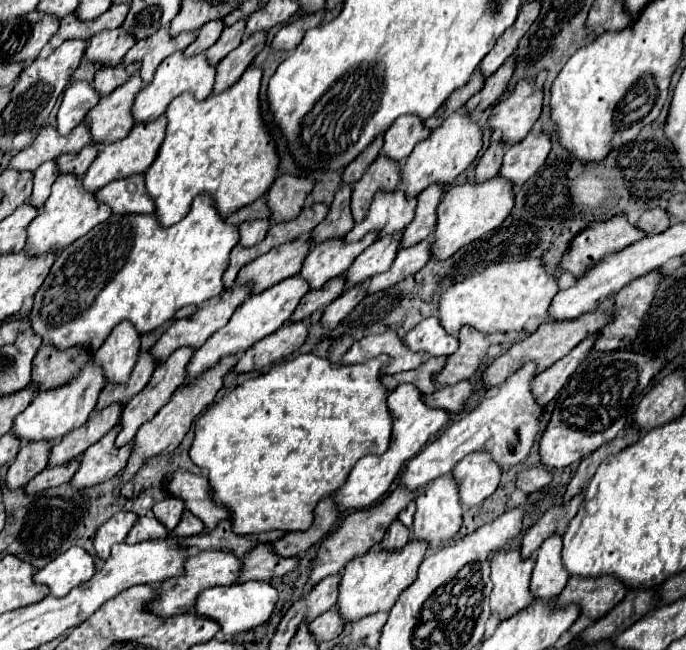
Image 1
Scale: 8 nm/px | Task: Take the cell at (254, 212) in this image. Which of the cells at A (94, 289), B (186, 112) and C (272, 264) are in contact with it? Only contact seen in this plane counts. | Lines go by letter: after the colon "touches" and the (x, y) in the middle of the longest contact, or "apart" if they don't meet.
A: touches (230, 223)
B: touches (245, 205)
C: apart

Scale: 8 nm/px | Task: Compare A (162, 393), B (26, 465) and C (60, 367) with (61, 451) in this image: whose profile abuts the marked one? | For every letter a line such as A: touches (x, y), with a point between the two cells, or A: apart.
A: touches (121, 413)
B: touches (49, 453)
C: apart

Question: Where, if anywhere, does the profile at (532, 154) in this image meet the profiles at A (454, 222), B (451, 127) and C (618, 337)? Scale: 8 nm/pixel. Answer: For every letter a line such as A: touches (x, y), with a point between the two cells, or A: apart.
A: touches (509, 180)
B: apart
C: apart

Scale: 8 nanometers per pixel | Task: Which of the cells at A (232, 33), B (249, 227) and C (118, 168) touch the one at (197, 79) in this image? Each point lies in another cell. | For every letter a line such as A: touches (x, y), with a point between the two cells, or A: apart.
A: touches (208, 60)
B: apart
C: touches (150, 120)

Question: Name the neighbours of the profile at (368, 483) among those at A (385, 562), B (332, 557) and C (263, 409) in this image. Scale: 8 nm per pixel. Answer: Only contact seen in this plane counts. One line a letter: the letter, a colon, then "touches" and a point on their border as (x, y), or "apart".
A: apart
B: touches (365, 508)
C: touches (371, 454)

